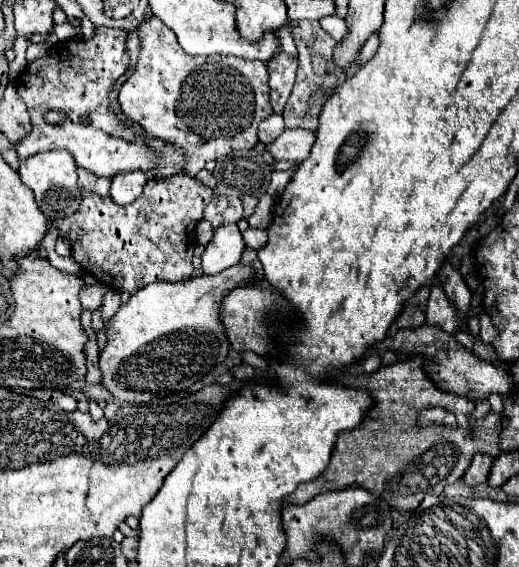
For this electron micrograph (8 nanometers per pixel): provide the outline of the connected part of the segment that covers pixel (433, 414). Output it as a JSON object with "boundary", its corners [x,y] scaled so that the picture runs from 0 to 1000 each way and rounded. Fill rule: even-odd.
{"boundary":[[[842,718],[842,721],[819,721],[819,725],[807,732],[803,746],[807,746],[811,753],[830,753],[830,750],[881,753],[877,732],[873,732],[873,728],[861,728],[854,718],[850,718],[850,721],[846,721],[846,718]]]}

